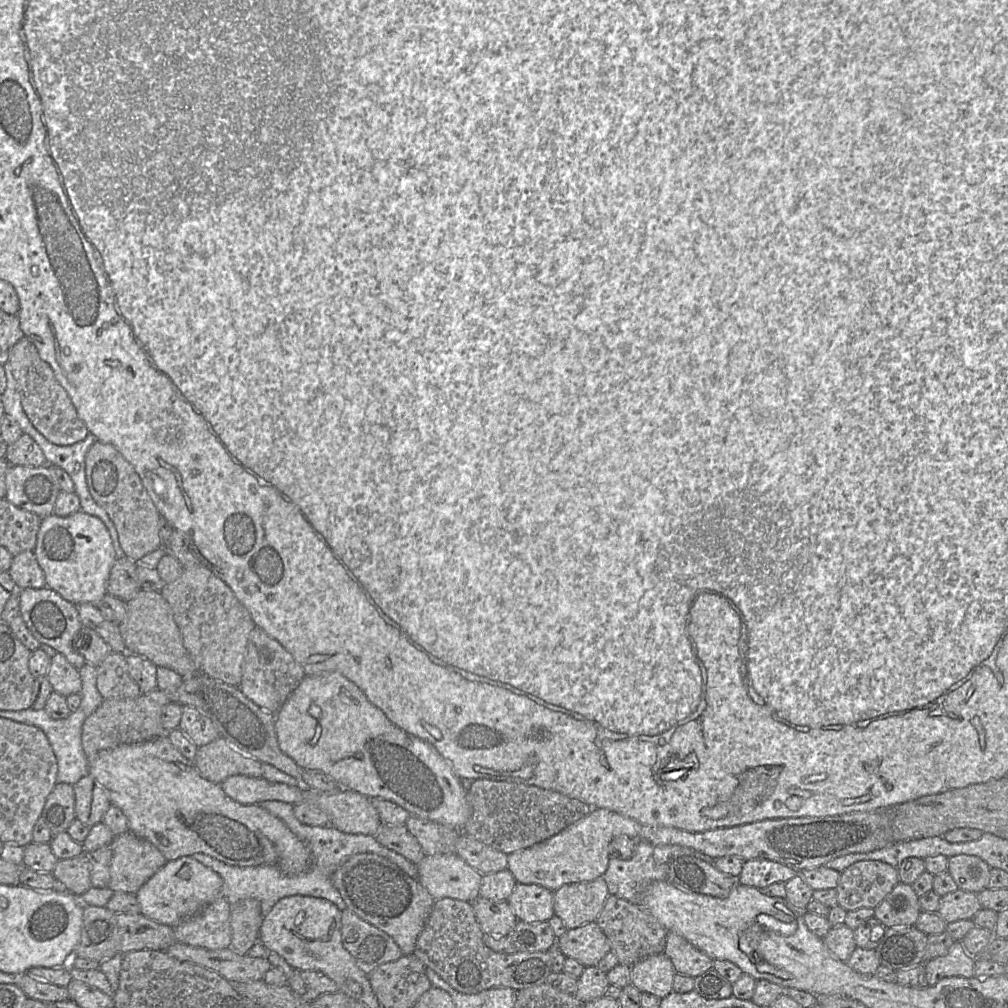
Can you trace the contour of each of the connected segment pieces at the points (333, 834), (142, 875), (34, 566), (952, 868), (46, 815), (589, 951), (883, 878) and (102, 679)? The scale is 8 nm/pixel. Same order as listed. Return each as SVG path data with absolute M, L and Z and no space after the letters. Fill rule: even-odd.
M270 800L259 803L264 809L280 819L302 842L311 854L309 868L297 875L287 875L275 865L239 867L231 866L204 853L193 854L192 857L204 866L220 875L223 881L222 895L230 904L246 898L254 898L260 902L261 914L265 917L280 899L292 895L313 896L333 902L341 911L347 904L339 891L334 887L331 876L351 856L361 853L374 853L382 856L403 869L411 877L418 878L417 865L403 855L379 843L375 836L366 834L349 834L337 828L326 826L309 826L301 823L294 815L294 805L284 801Z
M131 831L115 836L110 846L113 855L108 887L114 892L136 894L168 862L154 844Z
M27 550L14 556L8 572L18 589L46 586L45 573L40 567L34 551Z
M960 854L948 858L947 872L958 889L978 894L987 888L991 868L977 856Z
M57 782L47 797L41 817L50 828L52 837L66 831L76 818L74 786Z
M596 921L568 929L557 938L556 947L567 957L577 960L583 966L597 966L597 963L611 951L611 945Z
M877 860L858 861L840 873L836 886L838 905L846 912L861 908L875 909L899 883L897 868Z
M111 651L96 670L97 689L104 699L129 699L142 694L129 674L127 654Z

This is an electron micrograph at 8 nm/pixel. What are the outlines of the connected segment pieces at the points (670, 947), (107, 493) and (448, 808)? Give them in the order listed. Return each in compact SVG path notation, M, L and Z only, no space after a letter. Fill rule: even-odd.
M668 932L664 953L670 958L676 973L695 978L713 967L713 959L685 938Z
M97 439L86 454L85 471L89 492L113 521L120 545L127 557L139 562L146 554L162 545L161 515L134 467L114 445Z
M338 672L320 675L306 675L299 686L292 692L287 701L276 713L275 730L280 749L286 755L291 757L302 769L321 771L331 776L344 789L356 791L370 799L381 798L383 800L392 801L406 809L410 815L456 829L463 829L469 820L470 806L467 798L467 785L465 787L463 786L463 780L454 773L450 763L440 755L434 746L393 724L382 710L368 700L364 692L355 683Z

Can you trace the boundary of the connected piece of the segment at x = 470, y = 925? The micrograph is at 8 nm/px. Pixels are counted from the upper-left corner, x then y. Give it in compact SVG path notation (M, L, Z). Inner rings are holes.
M454 898L435 900L421 931L414 954L444 981L465 994L477 994L491 988L521 990L546 983L551 971L552 949L540 952L498 953L483 942L483 931L472 903Z

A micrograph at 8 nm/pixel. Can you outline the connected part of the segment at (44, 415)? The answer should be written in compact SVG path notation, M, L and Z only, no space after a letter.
M27 337L10 348L8 363L17 384L20 402L33 426L51 443L72 445L83 440L89 429L79 417L69 395L55 378L50 365L41 359L37 348Z

